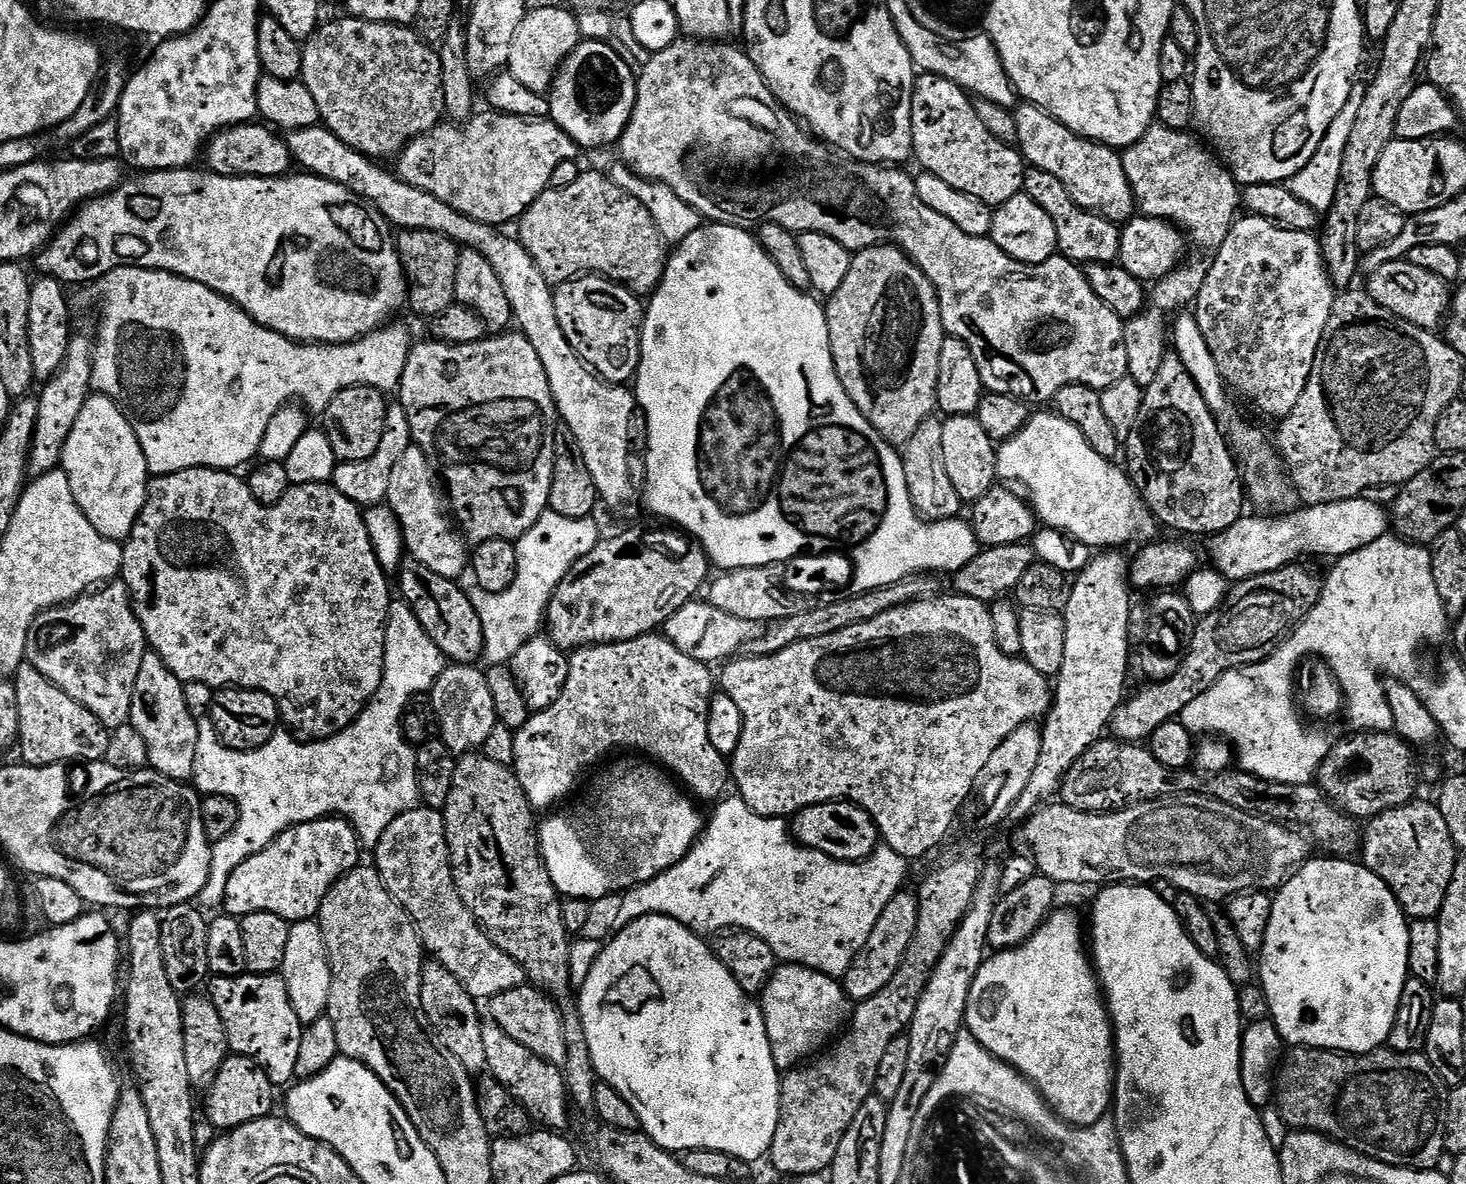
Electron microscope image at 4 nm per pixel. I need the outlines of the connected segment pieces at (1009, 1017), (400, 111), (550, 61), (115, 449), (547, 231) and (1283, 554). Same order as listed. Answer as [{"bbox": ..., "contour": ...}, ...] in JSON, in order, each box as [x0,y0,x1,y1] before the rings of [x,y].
[{"bbox":[964,911,1114,1127],"contour":[[[1053,911],[1031,936],[1015,947],[996,950],[976,972],[972,985],[968,988],[968,1005],[964,1008],[964,1020],[968,1023],[968,1032],[972,1040],[989,1053],[995,1060],[1007,1064],[1025,1080],[1034,1083],[1036,1091],[1046,1101],[1048,1108],[1064,1122],[1074,1127],[1095,1127],[1096,1123],[1111,1105],[1112,1063],[1114,1060],[1114,1037],[1111,1030],[1111,1017],[1107,1007],[1098,999],[1098,988],[1094,983],[1094,972],[1086,959],[1086,952],[1080,949],[1080,930],[1074,917],[1068,912]]]},{"bbox":[298,16,443,160],"contour":[[[351,16],[345,17],[346,20],[338,20],[330,22],[326,25],[324,23],[317,27],[317,30],[309,39],[303,41],[300,48],[300,68],[298,76],[300,83],[303,85],[307,93],[310,94],[311,101],[315,107],[317,119],[322,121],[321,125],[328,131],[329,135],[340,143],[343,147],[356,151],[371,160],[382,160],[386,156],[394,153],[396,155],[404,148],[407,143],[416,139],[418,136],[425,134],[437,127],[440,118],[436,114],[438,106],[438,98],[440,100],[441,92],[443,91],[443,72],[442,62],[439,51],[432,47],[428,42],[424,41],[422,36],[413,28],[404,28],[402,24],[397,23],[380,23],[368,22],[362,19],[355,19]]]},{"bbox":[505,8,581,87],"contour":[[[558,8],[531,9],[525,13],[521,22],[518,22],[508,44],[505,65],[513,77],[510,78],[519,86],[529,87],[530,75],[536,80],[542,79],[543,76],[549,77],[561,61],[577,47],[581,38],[578,19],[574,14]]]},{"bbox":[58,394,130,540],"contour":[[[92,394],[85,404],[79,405],[58,448],[60,464],[64,467],[65,478],[68,479],[67,491],[70,493],[72,503],[76,505],[85,521],[93,529],[96,527],[108,540],[116,540],[119,536],[120,539],[127,537],[130,531],[130,512],[128,516],[130,440],[126,435],[128,431],[128,422],[114,401],[108,396]]]},{"bbox":[518,170,662,292],"contour":[[[588,170],[581,171],[576,180],[556,187],[560,189],[551,188],[541,191],[520,215],[518,244],[525,253],[528,251],[537,270],[552,286],[566,284],[581,274],[591,274],[605,281],[625,284],[636,292],[655,289],[662,275],[661,265],[644,264],[642,257],[632,256],[635,248],[647,242],[644,231],[650,224],[630,197],[623,196],[598,173]]]},{"bbox":[1208,498,1378,582],"contour":[[[1357,498],[1354,500],[1339,500],[1338,502],[1330,502],[1329,504],[1310,504],[1307,506],[1297,507],[1297,512],[1292,512],[1289,516],[1276,516],[1271,520],[1268,514],[1256,514],[1260,516],[1248,516],[1248,514],[1241,515],[1238,522],[1231,524],[1229,528],[1224,529],[1223,532],[1217,532],[1215,536],[1211,537],[1210,543],[1212,544],[1208,548],[1208,552],[1212,555],[1211,567],[1216,569],[1225,580],[1228,582],[1239,582],[1241,580],[1249,580],[1254,578],[1258,574],[1268,574],[1279,568],[1284,568],[1288,564],[1293,563],[1297,558],[1296,556],[1332,556],[1331,558],[1339,558],[1350,554],[1354,550],[1358,550],[1362,546],[1366,546],[1370,542],[1374,542],[1378,535],[1378,529],[1376,529],[1376,504],[1372,498]]]}]

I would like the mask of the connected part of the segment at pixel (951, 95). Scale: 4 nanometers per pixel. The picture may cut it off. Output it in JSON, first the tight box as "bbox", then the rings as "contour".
{"bbox":[908,73,1026,206],"contour":[[[932,73],[916,76],[910,86],[908,128],[915,145],[914,158],[920,168],[927,173],[952,178],[952,187],[959,190],[968,189],[970,182],[952,176],[958,176],[962,171],[972,175],[974,188],[971,195],[986,206],[999,206],[1019,195],[1026,171],[1026,162],[1019,151],[1006,146],[1005,141],[990,133],[975,109],[966,108],[968,102],[955,81]]]}

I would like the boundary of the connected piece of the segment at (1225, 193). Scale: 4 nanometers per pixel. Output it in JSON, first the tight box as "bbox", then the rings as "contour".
{"bbox":[1122,127,1238,250],"contour":[[[1149,127],[1143,138],[1123,153],[1122,167],[1124,177],[1128,179],[1131,199],[1134,204],[1136,200],[1143,215],[1173,225],[1181,224],[1198,247],[1216,250],[1237,215],[1238,185],[1213,159],[1209,149],[1199,148],[1188,137],[1187,131],[1157,127]]]}

